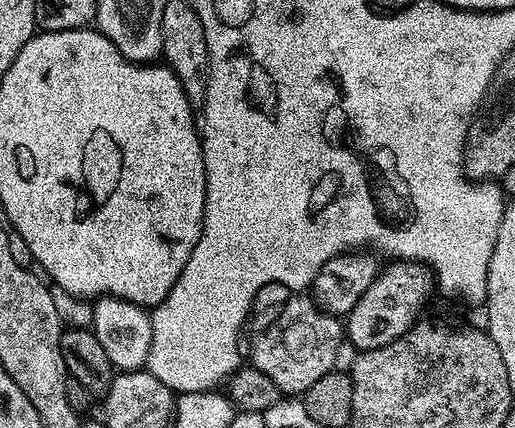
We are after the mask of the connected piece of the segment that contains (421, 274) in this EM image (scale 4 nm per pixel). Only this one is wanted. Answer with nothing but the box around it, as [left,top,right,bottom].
[345,261,433,352]

